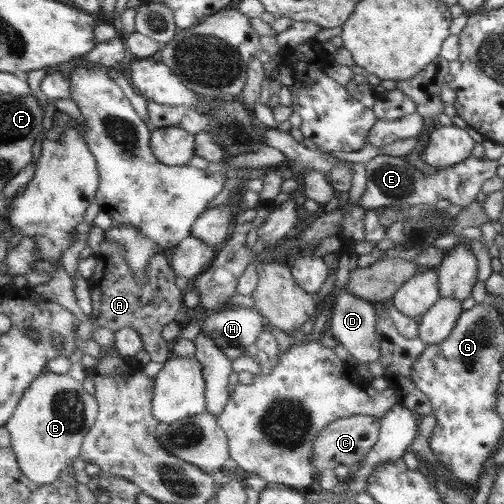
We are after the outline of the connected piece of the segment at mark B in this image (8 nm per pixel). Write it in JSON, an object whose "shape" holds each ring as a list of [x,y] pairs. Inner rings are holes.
{"shape":[[[49,370],[41,373],[25,391],[6,424],[13,440],[12,450],[25,476],[41,486],[60,480],[65,468],[72,467],[81,455],[84,438],[96,423],[99,411],[96,396],[89,394],[81,381],[71,378],[69,374]]]}

